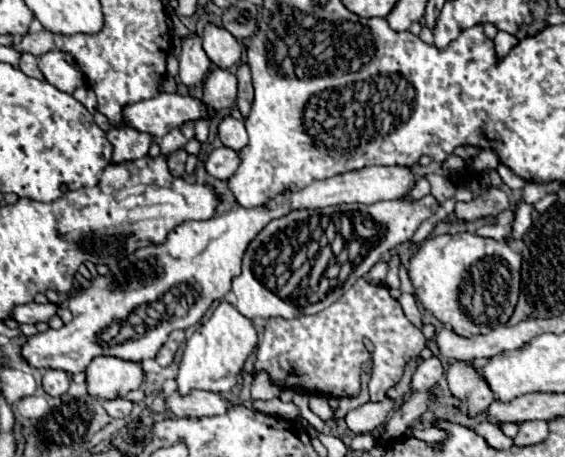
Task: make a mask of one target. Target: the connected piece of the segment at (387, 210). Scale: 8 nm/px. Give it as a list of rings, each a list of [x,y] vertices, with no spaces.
[[[429,194],[429,196],[423,196],[421,200],[399,198],[399,200],[389,200],[389,202],[375,202],[375,204],[373,204],[373,222],[375,222],[373,228],[383,228],[385,236],[379,240],[377,246],[373,246],[373,248],[367,252],[367,256],[363,258],[363,262],[361,262],[359,266],[355,266],[355,272],[353,272],[353,274],[349,276],[349,280],[347,280],[347,288],[349,288],[357,278],[365,276],[365,274],[373,268],[373,264],[375,264],[383,254],[387,254],[387,252],[391,252],[393,248],[397,248],[399,244],[411,240],[411,236],[415,234],[415,230],[419,228],[419,224],[421,224],[423,220],[427,220],[437,208],[439,208],[439,204],[437,204],[437,200],[435,200],[431,194]]]

